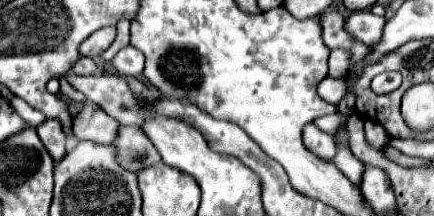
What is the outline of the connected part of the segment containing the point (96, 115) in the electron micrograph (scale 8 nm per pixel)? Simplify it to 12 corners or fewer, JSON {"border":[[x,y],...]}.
{"border":[[98,104],[74,116],[74,138],[112,144],[120,124]]}

